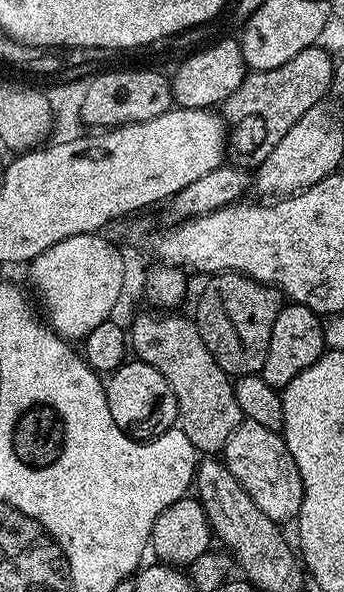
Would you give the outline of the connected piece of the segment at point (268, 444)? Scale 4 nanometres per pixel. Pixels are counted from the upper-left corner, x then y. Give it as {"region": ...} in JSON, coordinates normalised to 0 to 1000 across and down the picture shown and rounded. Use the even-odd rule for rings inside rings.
{"region":[[[706,706],[698,718],[663,738],[651,757],[657,791],[680,801],[686,813],[709,819],[721,840],[779,867],[811,887],[828,877],[852,878],[878,851],[878,807],[860,792],[860,779],[849,765],[837,765],[837,752],[817,733],[791,725],[767,725],[767,718],[744,718],[744,711]]]}

